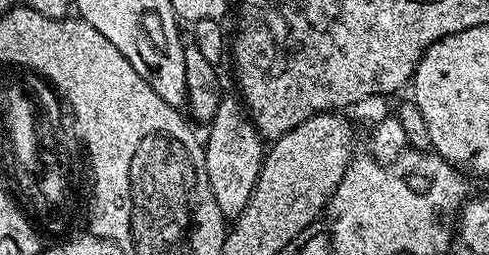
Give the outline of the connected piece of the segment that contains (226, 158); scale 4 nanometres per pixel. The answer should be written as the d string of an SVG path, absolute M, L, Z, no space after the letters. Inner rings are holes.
M223 97L222 103L216 108L214 119L208 124L210 130L204 134L204 149L206 151L206 181L205 185L210 186L210 194L213 205L220 208L220 212L227 220L237 218L238 213L248 204L248 200L254 191L254 185L258 179L258 173L262 171L262 160L264 157L264 139L250 121L243 103L237 97Z

